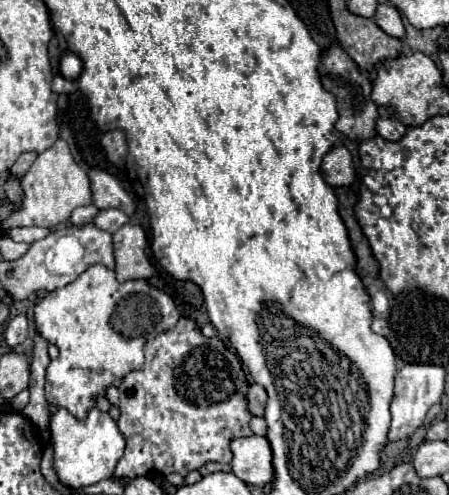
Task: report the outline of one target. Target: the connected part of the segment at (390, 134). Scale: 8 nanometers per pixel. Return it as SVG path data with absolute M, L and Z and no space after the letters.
M379 119L375 129L387 141L397 141L397 139L401 139L405 135L405 125L399 123L397 119Z

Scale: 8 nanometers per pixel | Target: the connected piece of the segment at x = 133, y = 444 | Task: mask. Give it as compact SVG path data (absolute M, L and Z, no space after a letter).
M181 317L175 329L159 333L153 341L145 343L143 369L127 373L123 377L123 383L119 385L121 417L117 425L125 435L127 447L125 455L115 467L115 477L133 479L139 475L147 475L149 471L159 471L163 475L179 473L185 477L187 473L203 467L209 461L229 463L229 441L235 437L251 435L247 387L247 377L235 351L227 347L221 337L203 337L195 321L191 321L189 317Z

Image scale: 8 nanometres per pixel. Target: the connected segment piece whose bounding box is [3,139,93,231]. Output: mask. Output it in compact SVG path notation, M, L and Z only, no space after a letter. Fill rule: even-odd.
M57 139L47 151L37 155L31 169L21 177L21 187L25 191L25 201L19 211L9 215L3 223L3 229L9 231L11 227L53 227L57 223L65 223L73 209L81 205L91 205L91 183L89 175L75 163L69 145L63 139Z

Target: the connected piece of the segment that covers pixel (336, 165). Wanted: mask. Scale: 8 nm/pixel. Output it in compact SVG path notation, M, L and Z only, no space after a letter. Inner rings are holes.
M333 147L325 157L321 165L321 177L331 187L345 187L355 181L355 169L351 153L345 147Z

